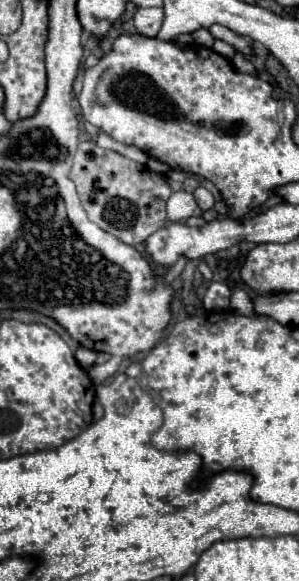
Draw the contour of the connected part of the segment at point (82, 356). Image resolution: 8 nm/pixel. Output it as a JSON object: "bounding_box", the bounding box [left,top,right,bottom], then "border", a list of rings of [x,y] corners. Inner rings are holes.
{"bounding_box":[75,348,97,370],"border":[[[77,348],[75,358],[77,358],[77,362],[79,362],[85,370],[89,370],[89,368],[93,366],[95,358],[97,358],[97,352],[93,352],[93,350],[85,350],[85,348]]]}

